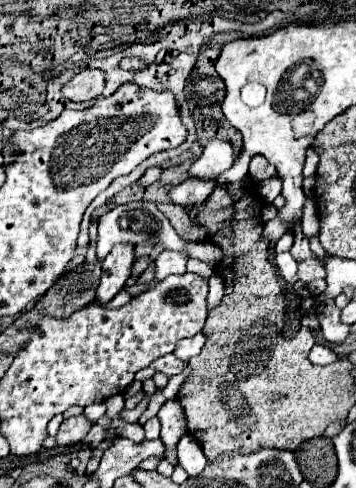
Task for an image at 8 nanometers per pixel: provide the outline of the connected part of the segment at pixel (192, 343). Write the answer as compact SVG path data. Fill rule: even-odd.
M198 332L198 334L192 336L192 338L182 338L182 340L178 340L174 354L176 354L180 360L188 362L192 356L200 354L202 346L204 346L204 334Z

